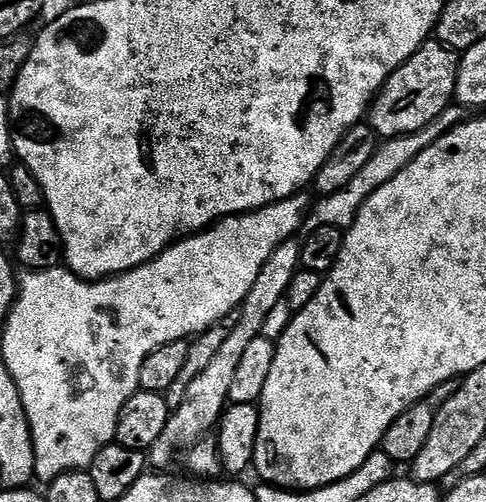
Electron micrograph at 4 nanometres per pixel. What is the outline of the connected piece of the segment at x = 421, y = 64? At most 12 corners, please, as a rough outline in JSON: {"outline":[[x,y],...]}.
{"outline":[[431,38],[368,109],[379,137],[407,136],[455,103],[460,56]]}

